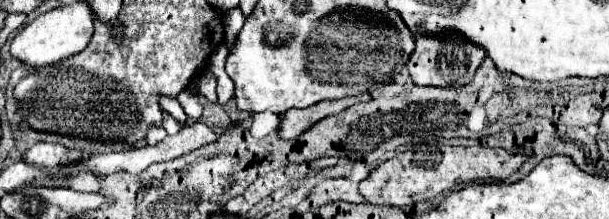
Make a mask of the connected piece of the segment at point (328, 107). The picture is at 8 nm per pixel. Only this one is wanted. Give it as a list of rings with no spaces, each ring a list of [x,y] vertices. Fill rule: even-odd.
[[[363,93],[357,97],[343,97],[343,99],[333,99],[333,101],[321,101],[319,105],[311,105],[311,109],[291,109],[283,113],[283,121],[279,125],[279,135],[283,139],[293,139],[307,131],[313,123],[317,123],[323,117],[337,115],[343,109],[359,103],[359,101],[369,101],[371,95]]]

